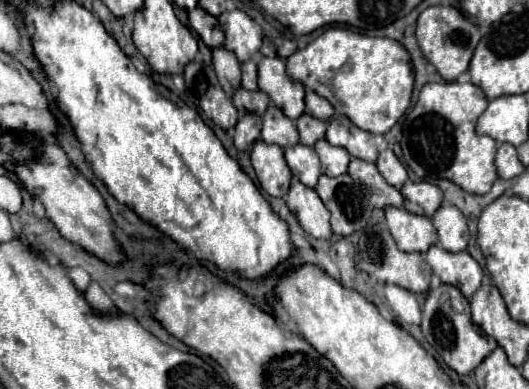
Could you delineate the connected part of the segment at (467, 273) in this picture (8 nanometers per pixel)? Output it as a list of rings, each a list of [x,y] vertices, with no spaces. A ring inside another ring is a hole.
[[[432,245],[424,253],[424,259],[444,283],[458,287],[466,295],[466,299],[470,299],[474,291],[480,287],[482,269],[468,251],[452,253],[442,249],[440,245]]]

